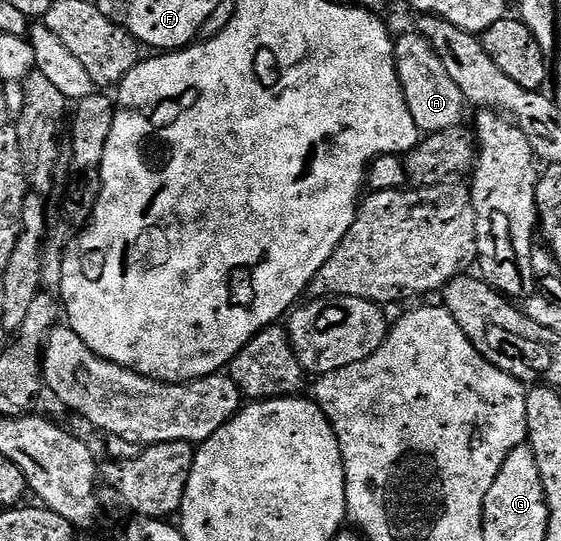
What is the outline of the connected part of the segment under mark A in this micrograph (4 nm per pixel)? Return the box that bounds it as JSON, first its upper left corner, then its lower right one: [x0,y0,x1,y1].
[393,29,467,133]

